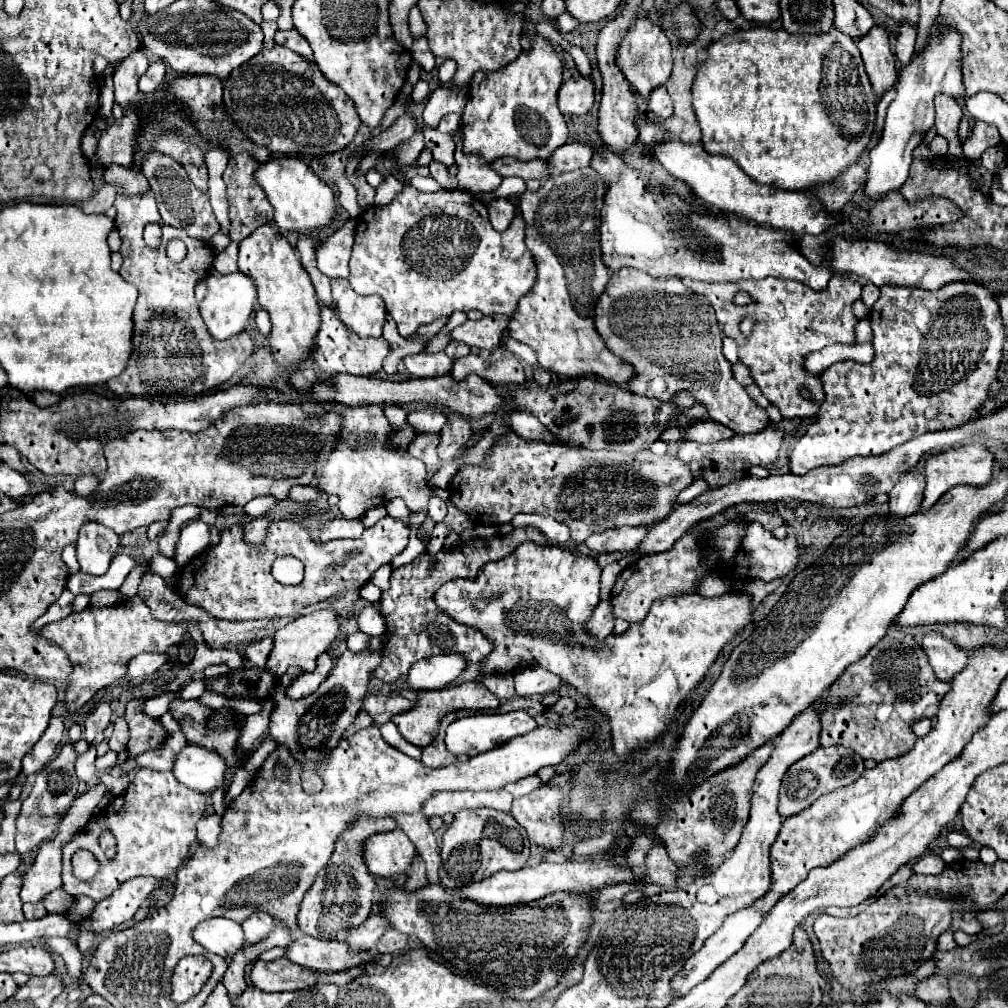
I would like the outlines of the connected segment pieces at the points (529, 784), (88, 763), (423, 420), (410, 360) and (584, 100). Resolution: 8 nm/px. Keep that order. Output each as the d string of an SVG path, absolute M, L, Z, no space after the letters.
M528 776L528 778L522 778L522 780L514 782L514 784L508 784L506 790L508 790L514 798L518 798L518 796L526 796L526 794L530 794L530 792L536 790L540 784L542 784L542 782L538 780L538 776Z
M98 734L92 742L90 742L90 748L88 752L80 754L78 760L76 760L76 774L80 780L92 780L96 776L96 768L94 768L94 760L96 760L96 746L104 740L102 734Z
M440 408L414 410L408 416L408 426L412 426L414 434L438 434L444 422L446 422L446 414Z
M440 352L440 354L414 354L404 358L407 370L414 378L432 378L432 376L444 376L452 368L452 360Z
M584 76L566 80L558 90L558 108L566 116L582 116L594 104L594 84Z

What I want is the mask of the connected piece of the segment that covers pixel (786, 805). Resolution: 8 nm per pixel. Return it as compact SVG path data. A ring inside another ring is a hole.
M840 746L840 748L818 748L818 750L814 750L812 754L804 756L796 764L792 764L788 768L788 772L784 774L782 786L780 786L780 804L778 804L780 816L788 818L792 814L802 812L804 808L812 806L820 796L830 794L842 786L856 782L862 772L864 772L864 760L850 748Z

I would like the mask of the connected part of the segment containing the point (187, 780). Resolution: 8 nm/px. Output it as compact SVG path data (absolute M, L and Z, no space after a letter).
M186 746L186 748L178 754L178 758L176 758L176 762L174 762L174 776L176 776L176 780L182 782L186 788L208 794L208 792L214 792L218 786L224 784L226 768L228 768L228 764L226 764L226 760L224 760L224 756L222 756L220 752L216 752L216 750L206 750L204 746Z

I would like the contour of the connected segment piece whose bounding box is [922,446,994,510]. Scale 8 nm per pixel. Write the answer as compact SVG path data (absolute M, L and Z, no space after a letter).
M970 446L966 452L940 452L926 458L924 464L924 476L926 476L926 490L924 490L924 502L922 508L928 510L934 506L944 492L948 492L952 486L958 484L972 484L972 486L984 486L990 482L994 472L994 456L984 446Z

